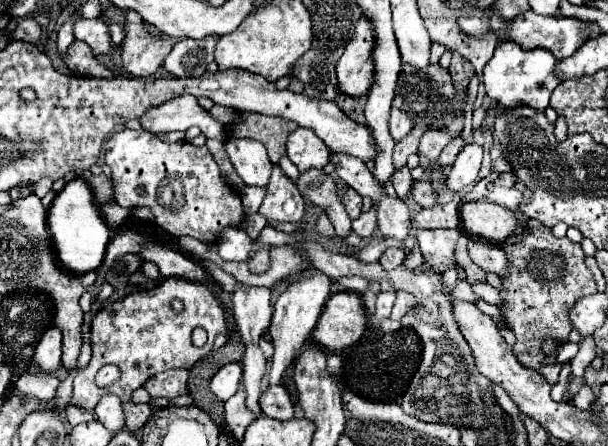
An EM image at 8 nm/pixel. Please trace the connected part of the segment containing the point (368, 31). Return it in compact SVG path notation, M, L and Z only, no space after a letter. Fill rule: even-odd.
M360 17L354 37L336 63L338 87L342 93L362 95L370 89L370 83L374 81L374 45L374 25L368 17Z

